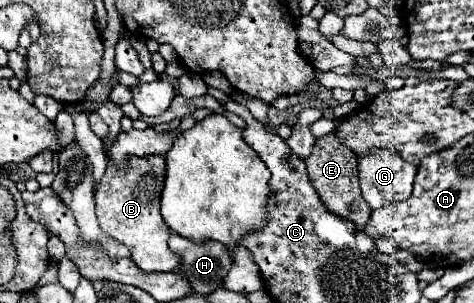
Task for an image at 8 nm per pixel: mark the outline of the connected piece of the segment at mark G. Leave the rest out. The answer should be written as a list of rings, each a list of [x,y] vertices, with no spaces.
[[[373,148],[367,156],[359,156],[357,162],[359,162],[357,164],[359,186],[361,186],[365,202],[373,210],[383,208],[383,206],[393,204],[393,202],[403,202],[403,200],[407,200],[411,196],[415,174],[417,174],[417,166],[405,162],[399,152],[391,152],[389,148]]]

